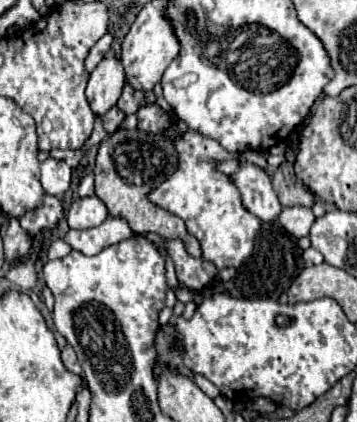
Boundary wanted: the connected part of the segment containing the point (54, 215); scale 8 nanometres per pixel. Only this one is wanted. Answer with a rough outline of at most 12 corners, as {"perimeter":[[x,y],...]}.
{"perimeter":[[44,194],[38,208],[20,218],[20,226],[36,236],[56,228],[64,216],[62,202]]}

